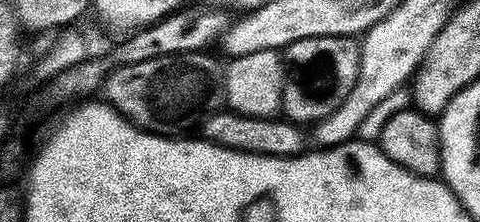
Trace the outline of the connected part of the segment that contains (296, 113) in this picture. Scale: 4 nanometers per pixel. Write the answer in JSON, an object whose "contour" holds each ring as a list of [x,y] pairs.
{"contour":[[[312,36],[296,40],[282,54],[282,109],[291,122],[313,124],[328,112],[336,112],[352,92],[358,75],[360,46],[353,37]]]}

